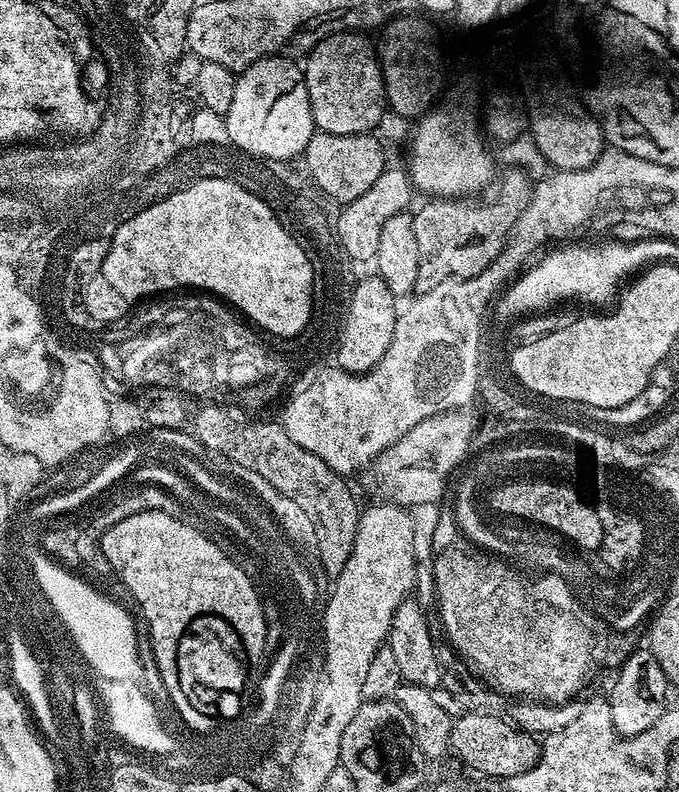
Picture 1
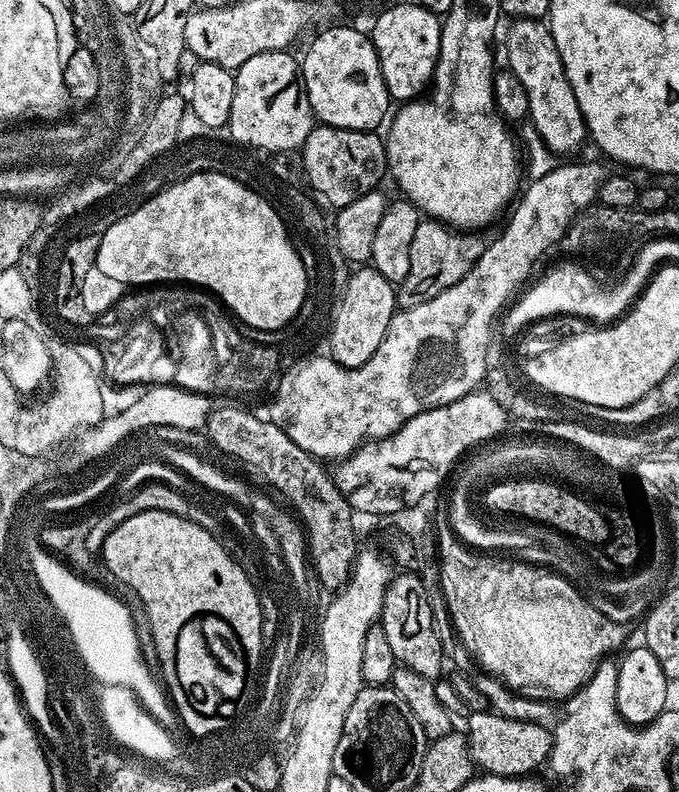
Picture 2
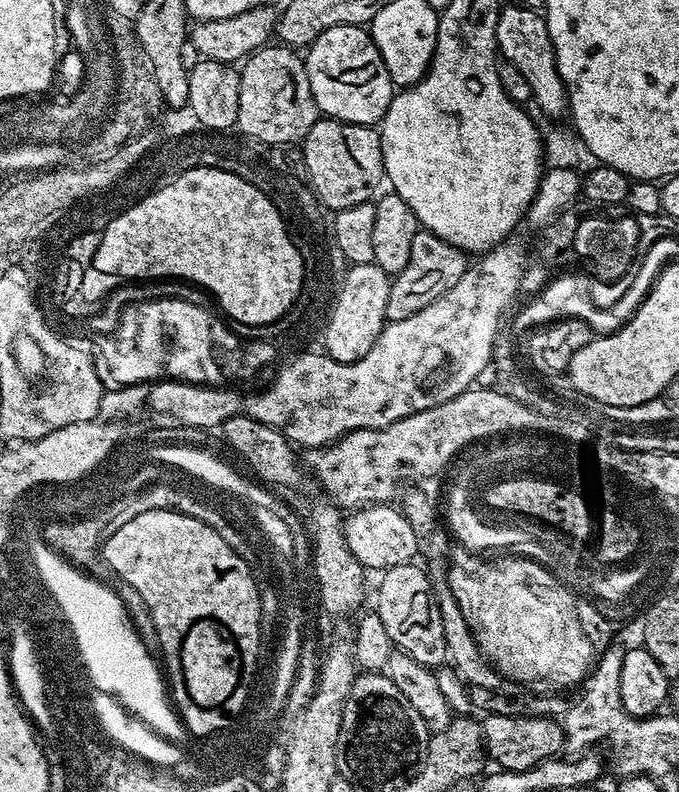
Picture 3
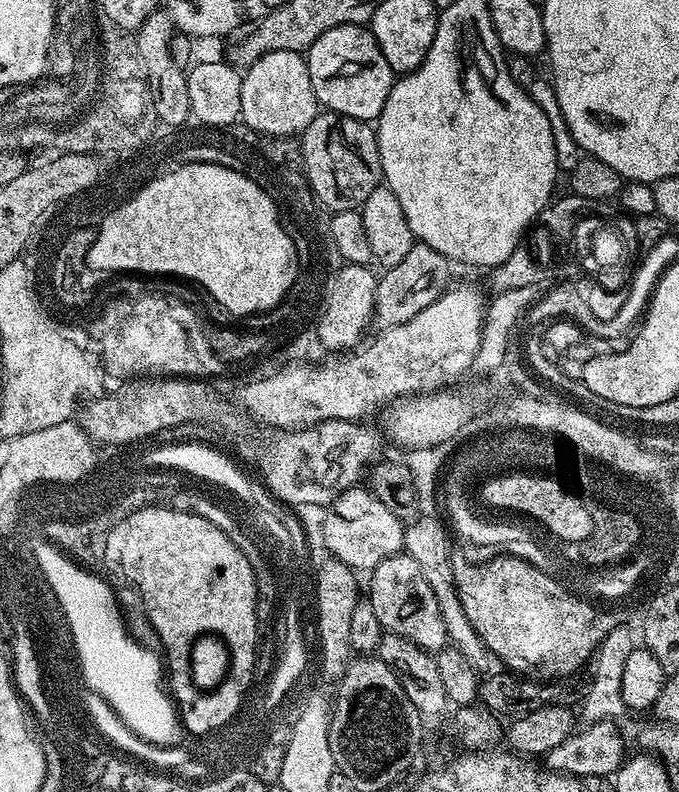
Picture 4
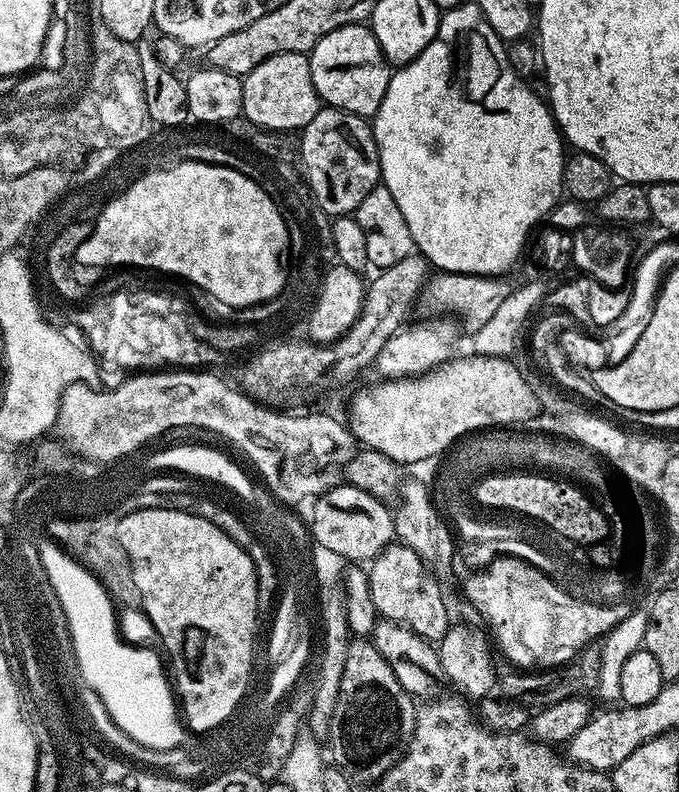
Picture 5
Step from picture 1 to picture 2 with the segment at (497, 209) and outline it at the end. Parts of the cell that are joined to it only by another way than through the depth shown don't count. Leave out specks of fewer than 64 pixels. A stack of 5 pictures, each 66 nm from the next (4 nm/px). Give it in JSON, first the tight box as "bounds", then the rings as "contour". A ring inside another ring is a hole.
{"bounds":[396,218,486,309],"contour":[[[431,218],[421,219],[418,230],[414,230],[414,242],[410,242],[410,274],[401,280],[396,293],[396,303],[401,309],[413,308],[454,286],[468,271],[478,262],[478,258],[483,254],[486,247],[486,240],[479,231],[464,230],[460,231],[455,228],[449,228],[448,225],[440,223],[439,220]]]}

